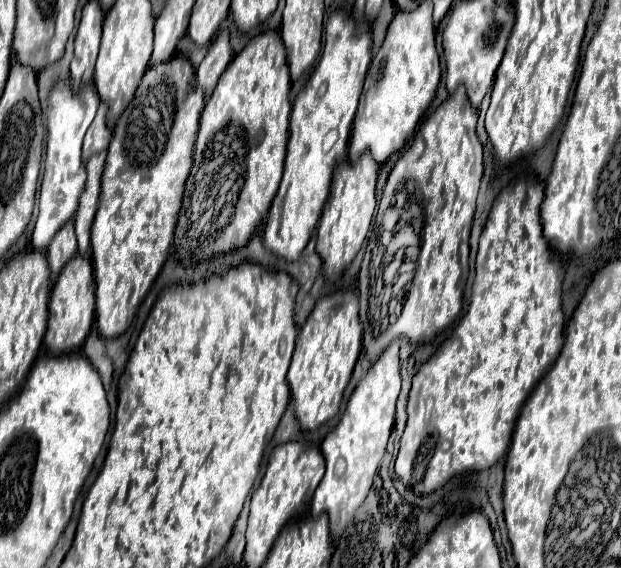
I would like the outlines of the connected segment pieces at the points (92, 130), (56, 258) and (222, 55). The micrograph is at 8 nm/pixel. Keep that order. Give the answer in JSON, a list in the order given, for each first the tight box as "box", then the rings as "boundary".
[{"box":[83,102,111,164],"boundary":[[[101,102],[101,104],[99,104],[99,110],[97,110],[97,116],[95,116],[93,124],[89,126],[87,136],[85,136],[85,142],[83,142],[83,164],[87,164],[87,160],[89,160],[93,154],[103,152],[103,150],[107,150],[107,146],[109,146],[111,130],[109,130],[107,124],[105,124],[105,114],[107,114],[107,104]]]},{"box":[47,220,77,280],"boundary":[[[69,220],[53,238],[47,250],[47,260],[51,268],[51,280],[57,280],[61,268],[75,256],[77,252],[77,238],[75,238],[75,224]]]},{"box":[197,30,231,98],"boundary":[[[221,30],[219,36],[209,46],[207,56],[203,58],[201,66],[197,68],[197,88],[205,92],[209,98],[213,88],[217,86],[219,76],[225,72],[227,64],[231,62],[231,46],[229,46],[229,32]]]}]

